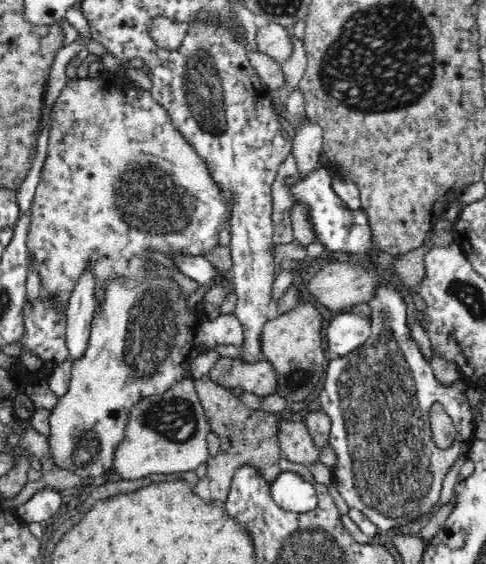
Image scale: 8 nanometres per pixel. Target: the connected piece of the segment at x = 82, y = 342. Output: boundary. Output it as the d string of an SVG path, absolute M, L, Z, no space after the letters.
M88 270L81 274L65 310L67 359L72 363L81 360L87 352L95 312L93 283L93 277Z

